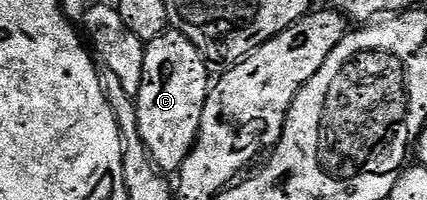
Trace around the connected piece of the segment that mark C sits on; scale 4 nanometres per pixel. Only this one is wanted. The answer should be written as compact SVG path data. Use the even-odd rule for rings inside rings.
M173 29L149 40L144 53L144 77L136 96L140 137L158 170L177 173L198 140L200 117L212 86L211 68L184 37Z

